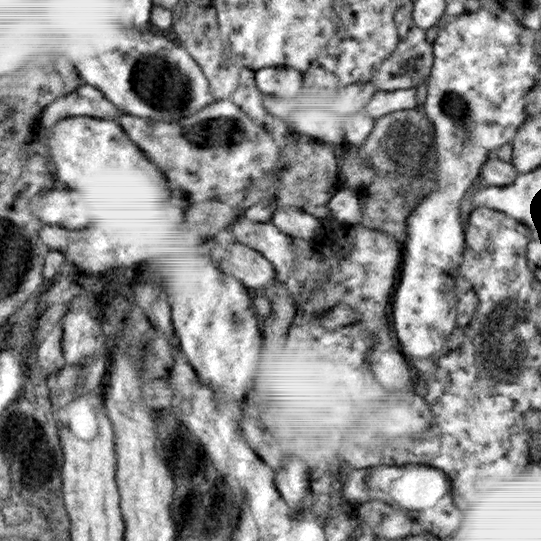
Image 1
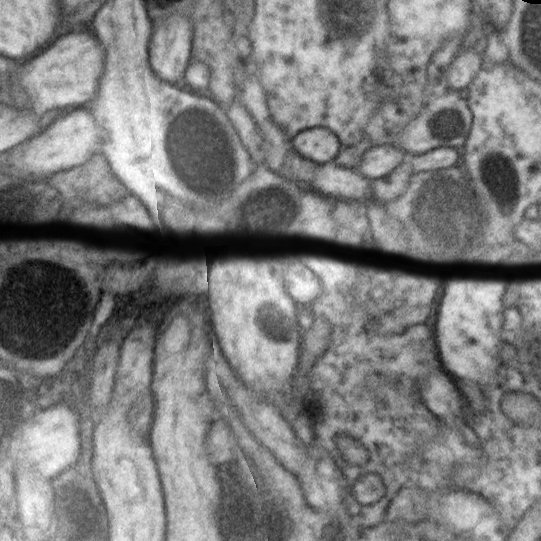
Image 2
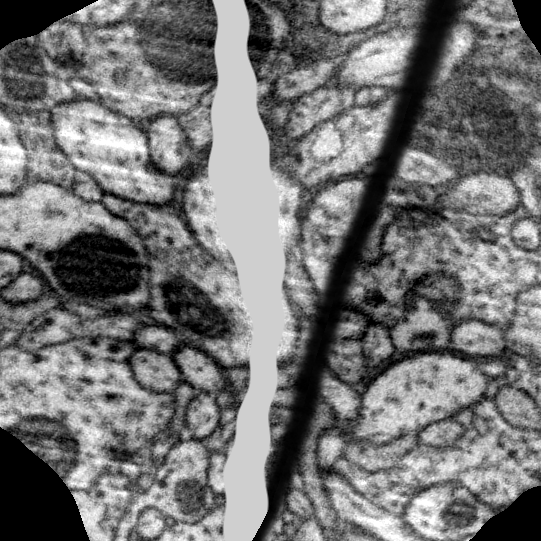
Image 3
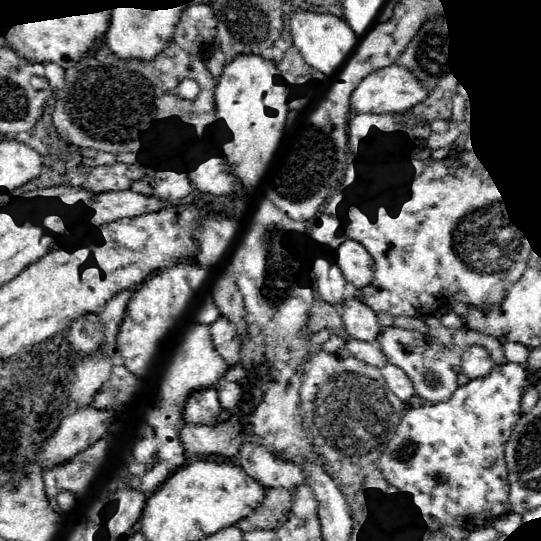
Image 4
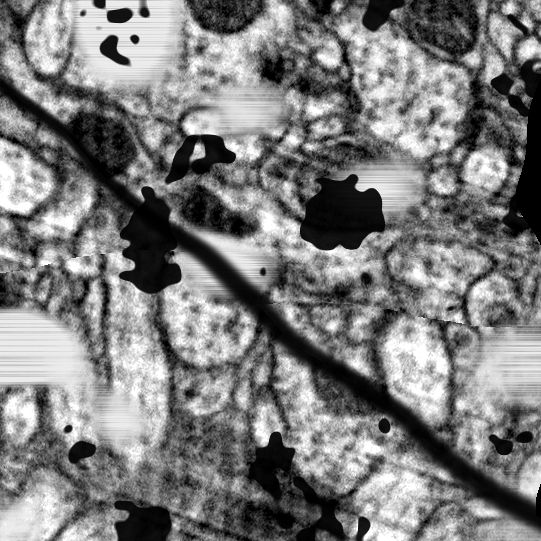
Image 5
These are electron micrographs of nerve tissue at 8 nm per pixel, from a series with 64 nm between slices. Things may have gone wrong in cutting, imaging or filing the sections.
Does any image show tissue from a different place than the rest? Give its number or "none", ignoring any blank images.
none

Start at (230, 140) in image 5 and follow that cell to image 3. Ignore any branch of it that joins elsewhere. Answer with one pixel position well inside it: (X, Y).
(203, 414)

